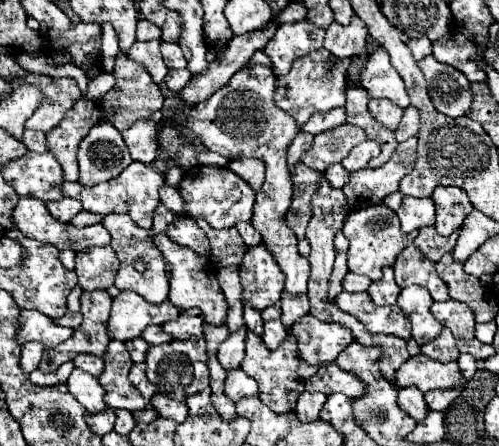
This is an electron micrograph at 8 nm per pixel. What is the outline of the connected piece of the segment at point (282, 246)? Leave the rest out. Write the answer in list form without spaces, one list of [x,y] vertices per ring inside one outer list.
[[[265,66],[239,70],[227,86],[193,108],[191,116],[187,118],[187,126],[211,152],[217,152],[229,160],[233,156],[253,156],[265,164],[267,176],[263,188],[257,192],[251,224],[263,236],[265,248],[273,254],[281,272],[287,276],[285,292],[291,296],[307,294],[309,260],[297,252],[297,236],[287,228],[285,220],[281,220],[293,200],[293,182],[287,168],[285,150],[301,128],[295,118],[275,104],[275,74]]]

